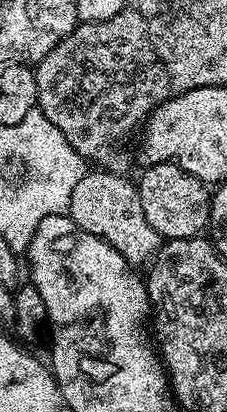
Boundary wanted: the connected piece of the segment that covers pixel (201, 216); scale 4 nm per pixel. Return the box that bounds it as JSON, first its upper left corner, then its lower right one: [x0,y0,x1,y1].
[136,162,211,239]

